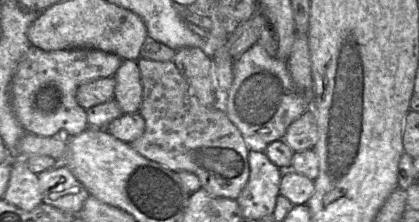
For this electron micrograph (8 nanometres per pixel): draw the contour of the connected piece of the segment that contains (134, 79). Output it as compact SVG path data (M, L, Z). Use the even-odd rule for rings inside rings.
M123 60L114 74L114 99L123 114L136 113L142 104L142 83L135 60Z

